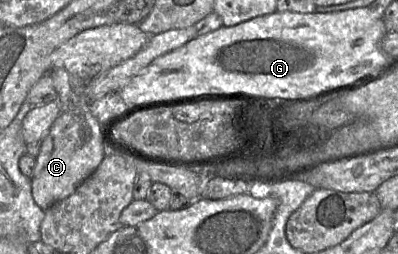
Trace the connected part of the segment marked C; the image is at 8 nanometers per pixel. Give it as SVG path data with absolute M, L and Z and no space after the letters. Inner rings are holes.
M116 22L85 29L52 53L51 68L47 74L52 77L59 94L57 101L60 104L60 113L47 135L39 142L40 149L31 177L32 197L43 211L71 195L97 169L106 155L105 132L91 113L90 102L86 98L87 87L103 73L138 53L147 44L150 36L142 31L138 24Z

